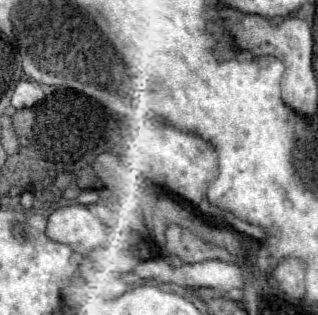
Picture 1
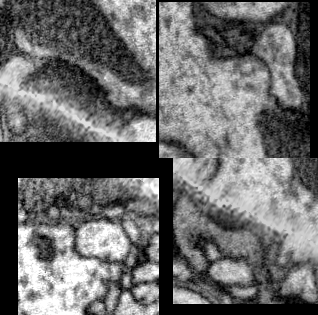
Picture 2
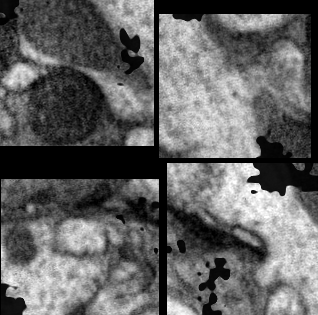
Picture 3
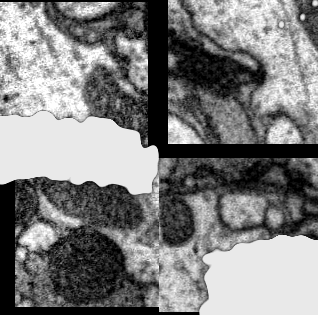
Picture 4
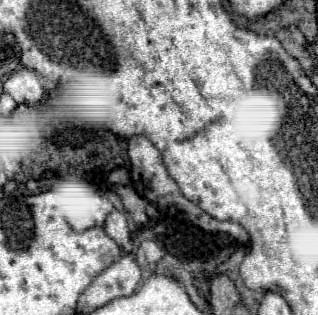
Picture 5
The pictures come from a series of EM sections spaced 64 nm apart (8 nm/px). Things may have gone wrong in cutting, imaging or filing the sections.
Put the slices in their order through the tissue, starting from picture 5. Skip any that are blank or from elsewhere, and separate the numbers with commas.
5, 4, 3, 2, 1

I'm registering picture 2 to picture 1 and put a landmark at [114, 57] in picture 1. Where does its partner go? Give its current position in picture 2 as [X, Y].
[105, 28]

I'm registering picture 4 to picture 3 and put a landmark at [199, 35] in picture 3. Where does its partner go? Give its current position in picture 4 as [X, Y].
[36, 22]

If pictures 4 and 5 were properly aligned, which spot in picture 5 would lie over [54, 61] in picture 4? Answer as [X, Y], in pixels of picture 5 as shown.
[224, 60]

